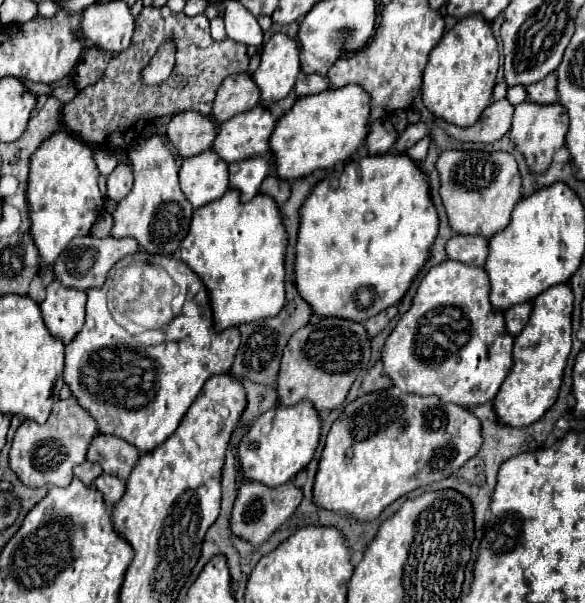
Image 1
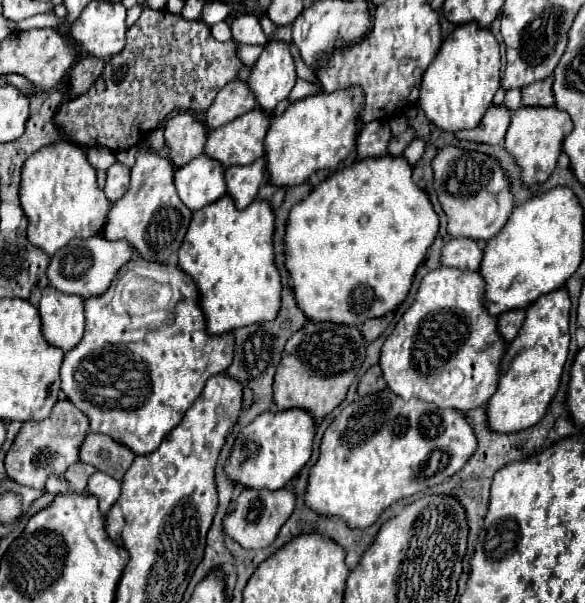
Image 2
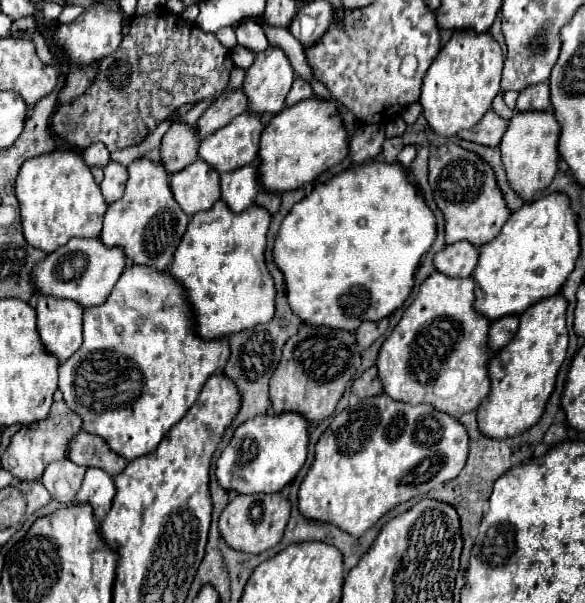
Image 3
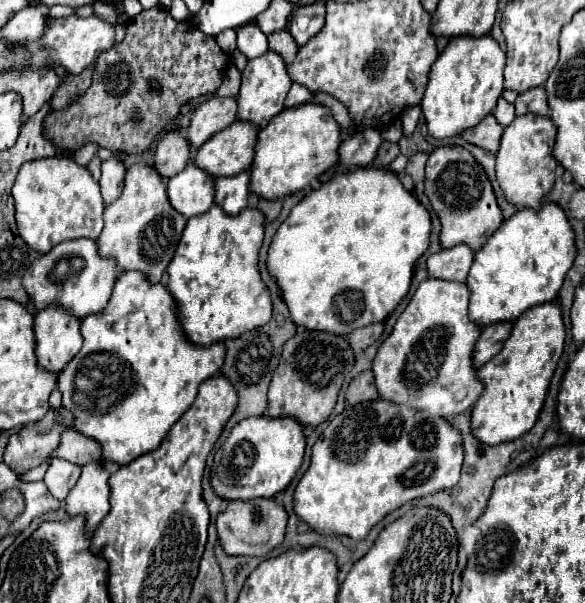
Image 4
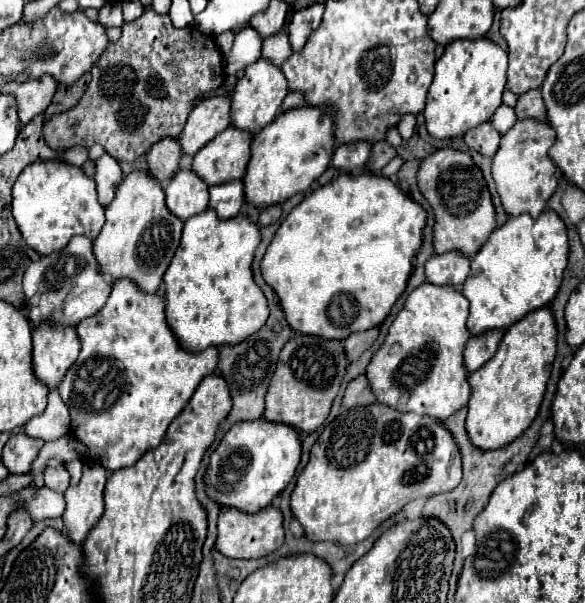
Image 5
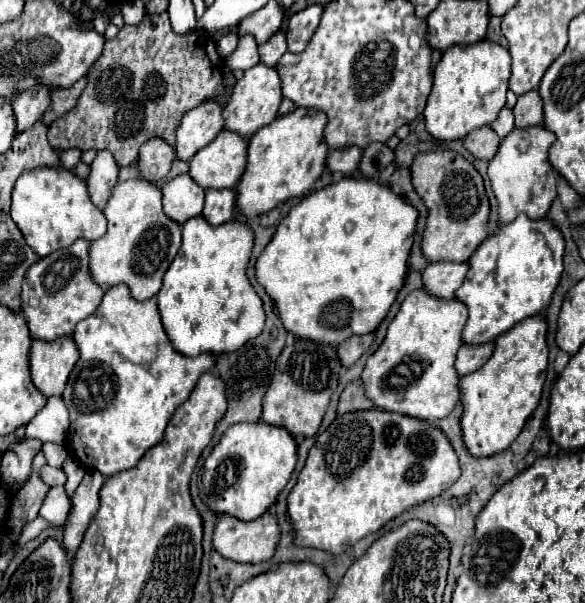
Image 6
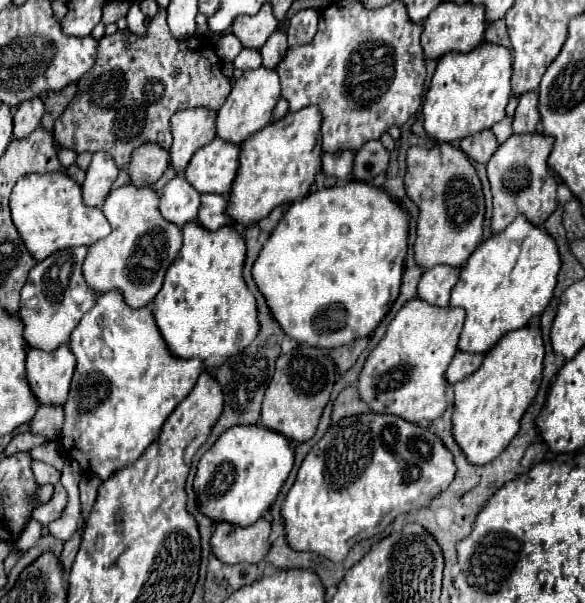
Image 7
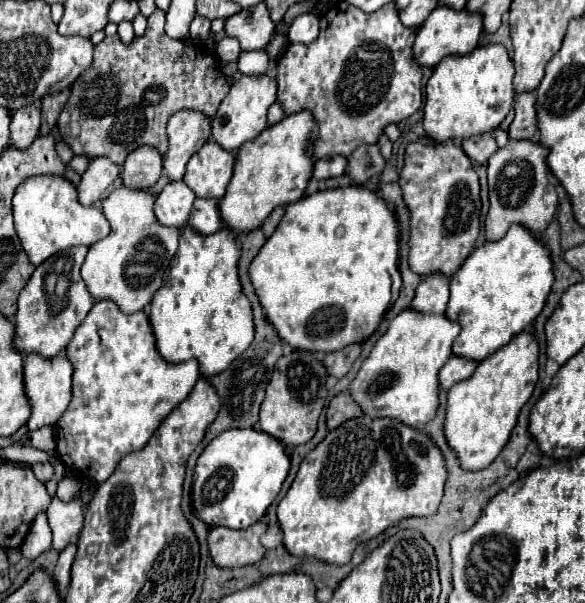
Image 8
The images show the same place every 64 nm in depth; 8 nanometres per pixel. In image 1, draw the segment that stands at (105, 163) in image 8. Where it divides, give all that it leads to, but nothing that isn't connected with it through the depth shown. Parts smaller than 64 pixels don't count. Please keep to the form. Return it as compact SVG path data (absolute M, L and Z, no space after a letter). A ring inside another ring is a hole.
M118 164L114 172L106 178L108 180L108 198L122 200L132 190L132 170L130 164Z

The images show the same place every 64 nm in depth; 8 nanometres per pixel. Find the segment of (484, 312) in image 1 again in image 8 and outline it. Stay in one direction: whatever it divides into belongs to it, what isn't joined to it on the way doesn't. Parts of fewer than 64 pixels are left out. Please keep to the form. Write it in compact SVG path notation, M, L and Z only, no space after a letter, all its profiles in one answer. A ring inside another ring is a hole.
M414 308L402 310L376 342L350 386L364 414L372 418L390 416L414 428L432 420L440 406L438 372L442 364L450 360L452 344L458 334L460 322L446 318L446 314L426 314Z

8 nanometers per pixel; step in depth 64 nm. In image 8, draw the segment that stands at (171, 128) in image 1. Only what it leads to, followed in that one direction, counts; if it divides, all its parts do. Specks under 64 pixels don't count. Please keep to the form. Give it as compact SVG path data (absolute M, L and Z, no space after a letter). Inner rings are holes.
M140 146L128 154L120 176L124 180L124 186L128 188L148 190L162 176L162 168L164 168L164 156L156 152L156 148Z

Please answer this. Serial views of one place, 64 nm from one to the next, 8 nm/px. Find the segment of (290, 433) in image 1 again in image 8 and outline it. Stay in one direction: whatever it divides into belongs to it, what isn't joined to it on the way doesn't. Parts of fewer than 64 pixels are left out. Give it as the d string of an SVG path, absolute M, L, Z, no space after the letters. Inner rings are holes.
M230 428L216 436L200 454L194 468L192 506L208 526L242 530L258 522L278 496L290 470L290 456L274 436L256 428Z

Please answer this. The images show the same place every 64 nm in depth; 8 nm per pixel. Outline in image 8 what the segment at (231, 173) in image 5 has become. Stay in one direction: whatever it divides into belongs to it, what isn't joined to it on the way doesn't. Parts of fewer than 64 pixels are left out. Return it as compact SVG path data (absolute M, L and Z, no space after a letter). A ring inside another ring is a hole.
M208 140L186 164L184 182L198 198L222 198L234 172L236 152L224 152L214 140Z

